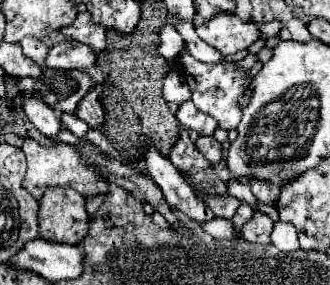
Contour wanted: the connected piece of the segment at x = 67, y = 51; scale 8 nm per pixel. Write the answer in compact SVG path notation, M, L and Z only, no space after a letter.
M64 41L50 47L50 53L46 57L46 65L54 69L78 69L88 71L96 65L98 53L94 47L88 47L78 41Z

